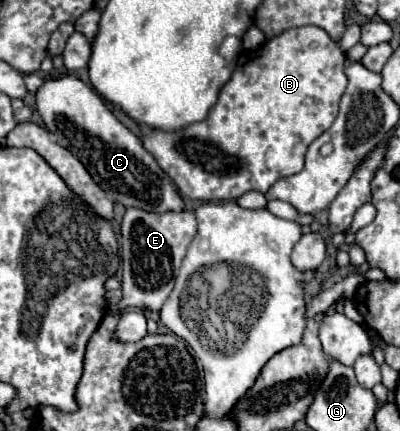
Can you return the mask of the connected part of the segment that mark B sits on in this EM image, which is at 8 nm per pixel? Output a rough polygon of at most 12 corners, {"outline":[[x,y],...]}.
{"outline":[[285,30],[203,122],[143,148],[191,200],[301,172],[347,86],[339,44]]}

